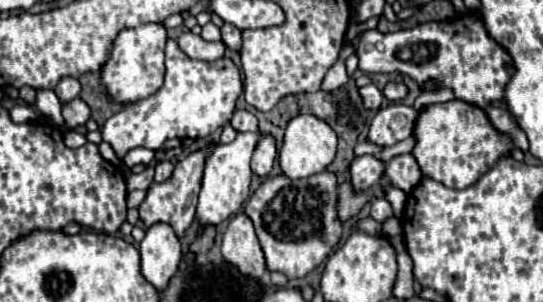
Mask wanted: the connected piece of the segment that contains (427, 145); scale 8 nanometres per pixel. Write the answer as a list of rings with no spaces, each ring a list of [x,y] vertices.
[[[456,98],[444,104],[430,104],[422,108],[416,118],[414,138],[416,146],[412,156],[416,158],[422,176],[442,182],[446,188],[458,190],[476,184],[482,174],[486,174],[500,158],[510,156],[514,150],[512,138],[494,128],[482,108]]]

